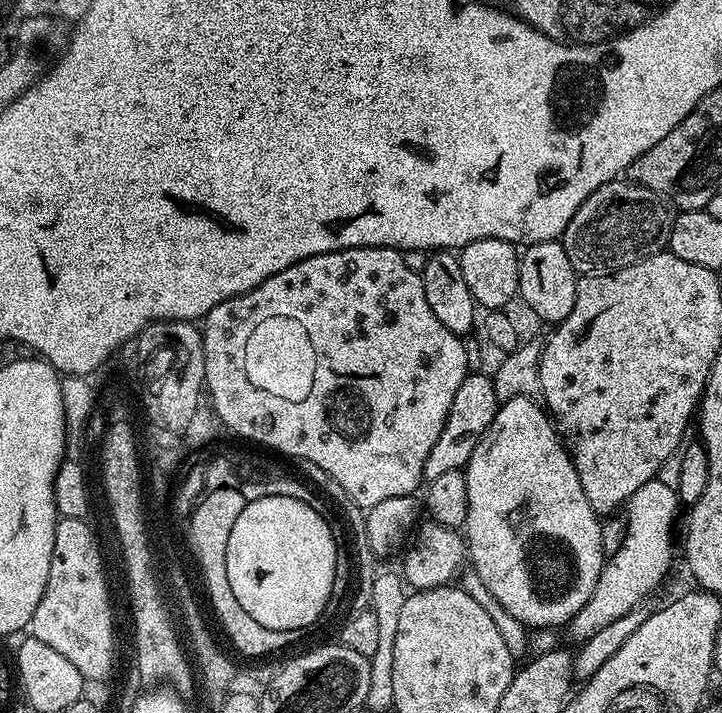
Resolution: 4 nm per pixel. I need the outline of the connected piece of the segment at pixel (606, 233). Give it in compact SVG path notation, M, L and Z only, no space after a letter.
M624 178L598 186L570 218L562 243L570 266L578 274L611 274L665 251L670 242L674 212L658 193Z

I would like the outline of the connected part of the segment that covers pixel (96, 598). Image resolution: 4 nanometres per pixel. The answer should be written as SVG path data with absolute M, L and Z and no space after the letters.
M61 519L54 534L54 558L50 562L50 578L46 578L46 590L30 625L31 639L46 642L58 650L83 674L85 681L100 680L112 668L112 604L108 601L108 580L104 577L104 560L96 545L96 536L87 519Z

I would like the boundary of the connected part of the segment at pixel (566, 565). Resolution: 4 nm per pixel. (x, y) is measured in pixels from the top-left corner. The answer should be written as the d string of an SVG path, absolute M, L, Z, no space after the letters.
M527 395L518 396L513 400L505 400L496 411L494 422L490 422L488 435L478 442L474 454L470 454L470 462L467 468L463 469L466 478L466 494L468 495L468 517L464 523L463 531L466 533L466 556L470 561L471 571L482 578L486 590L518 618L529 629L535 628L556 628L559 624L567 625L575 615L586 606L588 599L594 594L594 588L598 585L599 576L603 572L606 561L606 552L604 554L604 540L600 537L600 524L598 513L590 506L586 494L582 490L582 482L578 482L578 470L572 465L572 458L564 446L560 433L549 413L545 411L539 403L535 404L535 399Z

